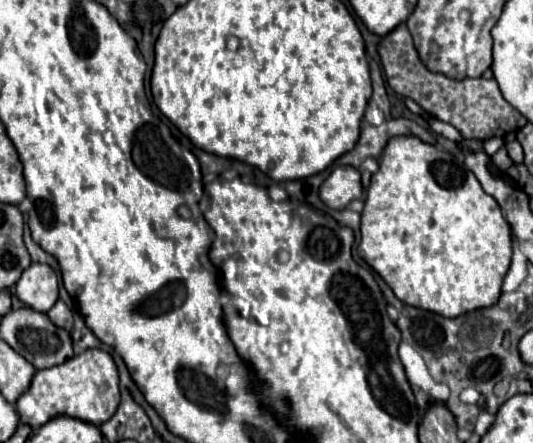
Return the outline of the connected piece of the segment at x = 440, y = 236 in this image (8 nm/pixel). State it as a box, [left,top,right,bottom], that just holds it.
[357,136,513,318]

